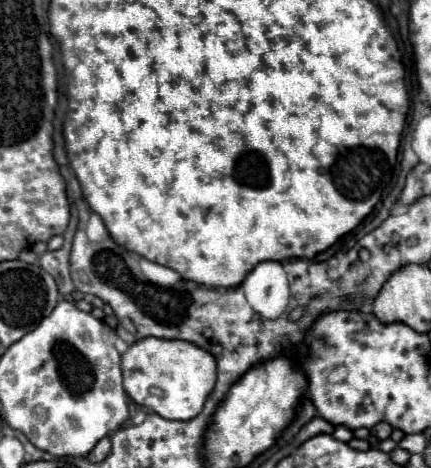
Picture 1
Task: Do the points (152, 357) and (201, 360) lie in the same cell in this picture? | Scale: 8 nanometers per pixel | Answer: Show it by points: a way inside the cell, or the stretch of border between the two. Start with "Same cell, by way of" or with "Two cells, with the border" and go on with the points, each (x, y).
Same cell, by way of (175, 368)

